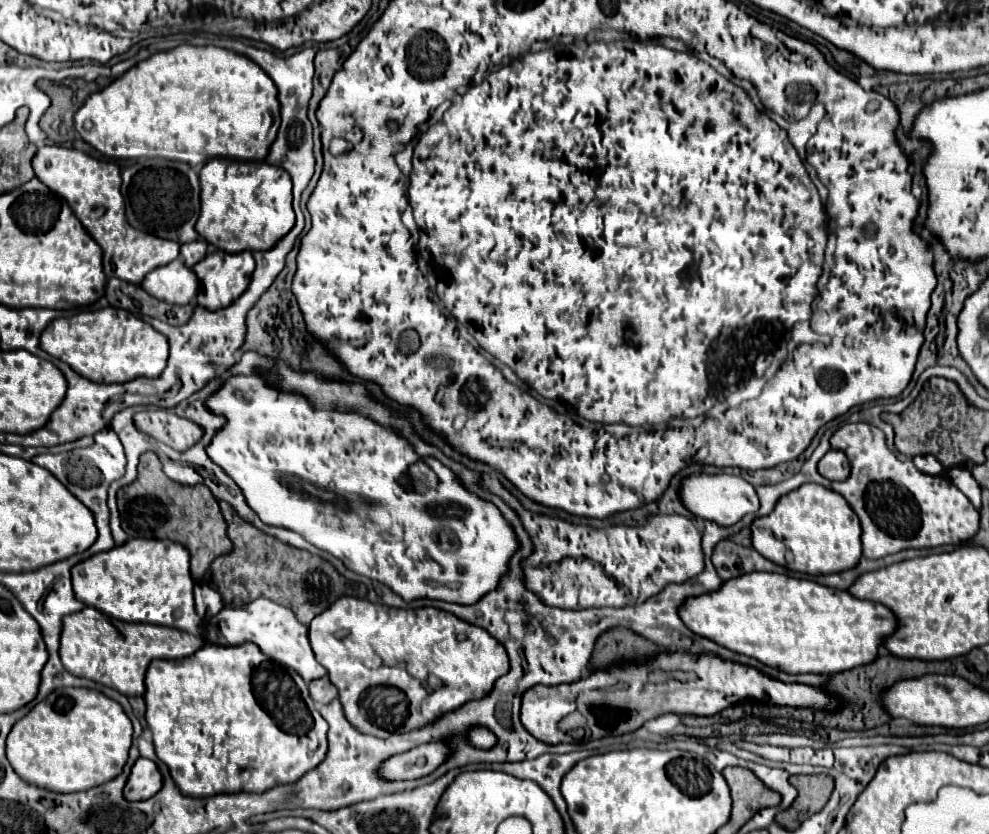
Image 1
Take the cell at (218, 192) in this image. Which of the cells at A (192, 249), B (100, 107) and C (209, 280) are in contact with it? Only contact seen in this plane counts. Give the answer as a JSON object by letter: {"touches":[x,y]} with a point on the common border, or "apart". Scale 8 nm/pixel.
{"A":{"touches":[204,239]},"B":{"touches":[232,159]},"C":{"touches":[234,253]}}

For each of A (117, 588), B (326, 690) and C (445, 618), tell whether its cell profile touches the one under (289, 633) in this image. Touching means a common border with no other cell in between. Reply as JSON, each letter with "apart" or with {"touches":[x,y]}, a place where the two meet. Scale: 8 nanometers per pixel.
{"A":{"touches":[200,627]},"B":{"touches":[318,677]},"C":{"touches":[314,653]}}

